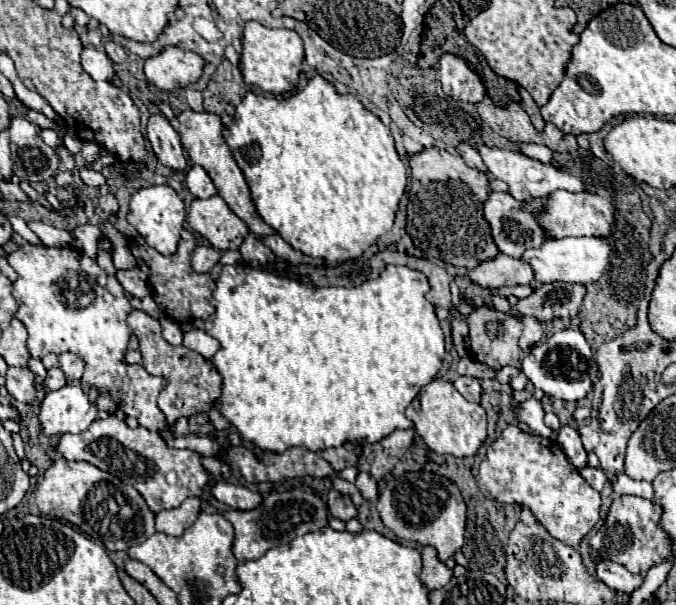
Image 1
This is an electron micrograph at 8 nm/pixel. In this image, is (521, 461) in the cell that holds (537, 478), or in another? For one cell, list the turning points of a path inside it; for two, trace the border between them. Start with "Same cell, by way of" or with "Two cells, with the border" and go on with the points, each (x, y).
Same cell, by way of (534, 472)

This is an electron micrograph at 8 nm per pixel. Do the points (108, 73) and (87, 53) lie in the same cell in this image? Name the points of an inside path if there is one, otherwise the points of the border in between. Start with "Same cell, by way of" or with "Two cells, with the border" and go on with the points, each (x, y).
Same cell, by way of (96, 61)

